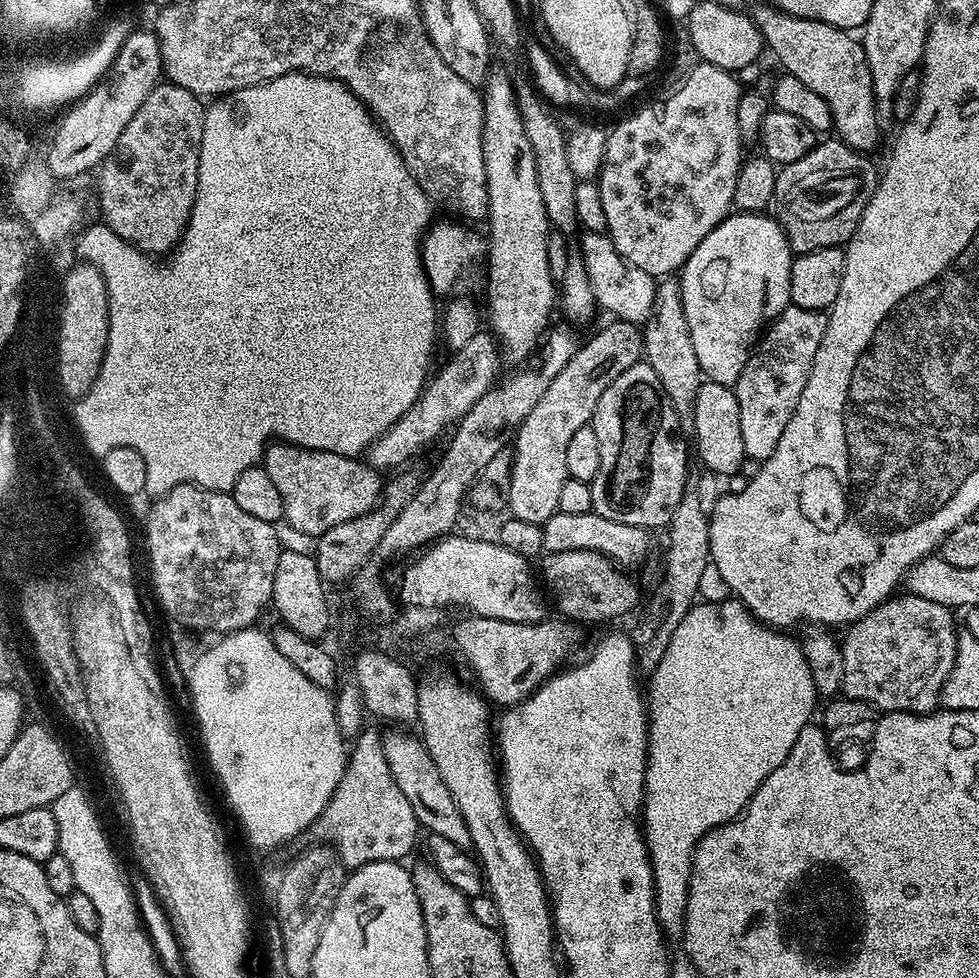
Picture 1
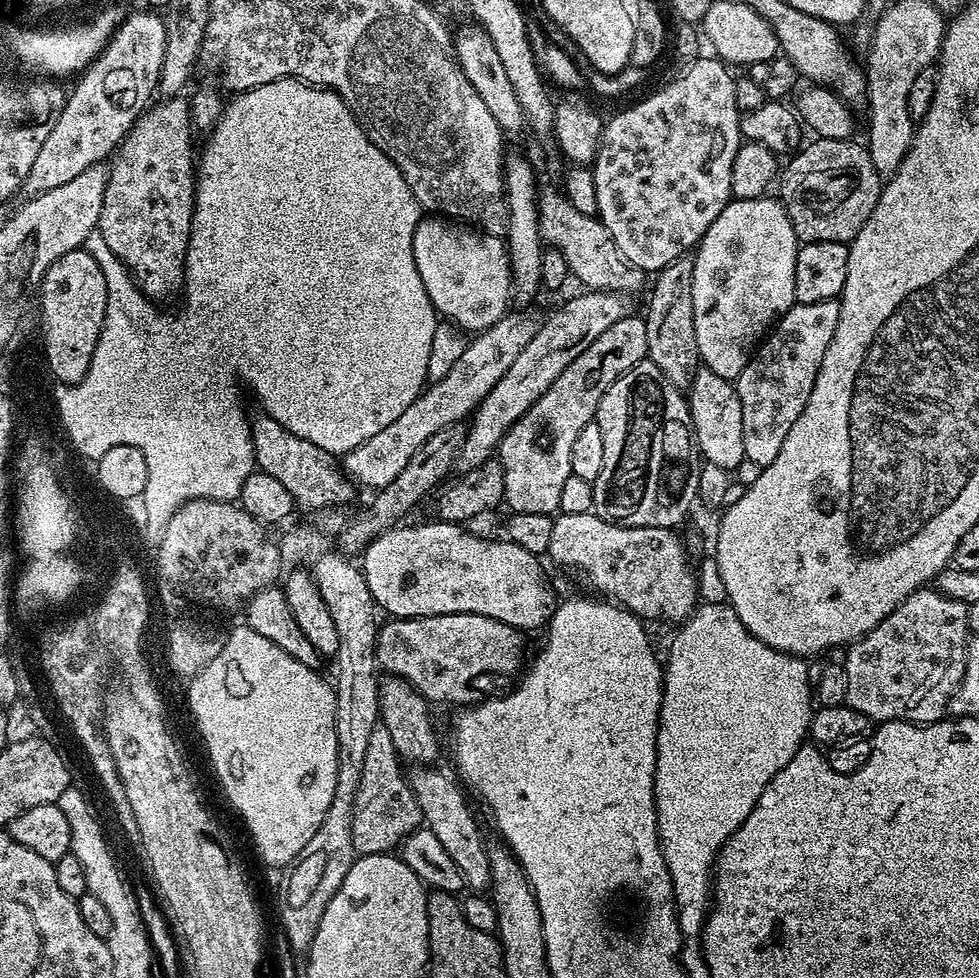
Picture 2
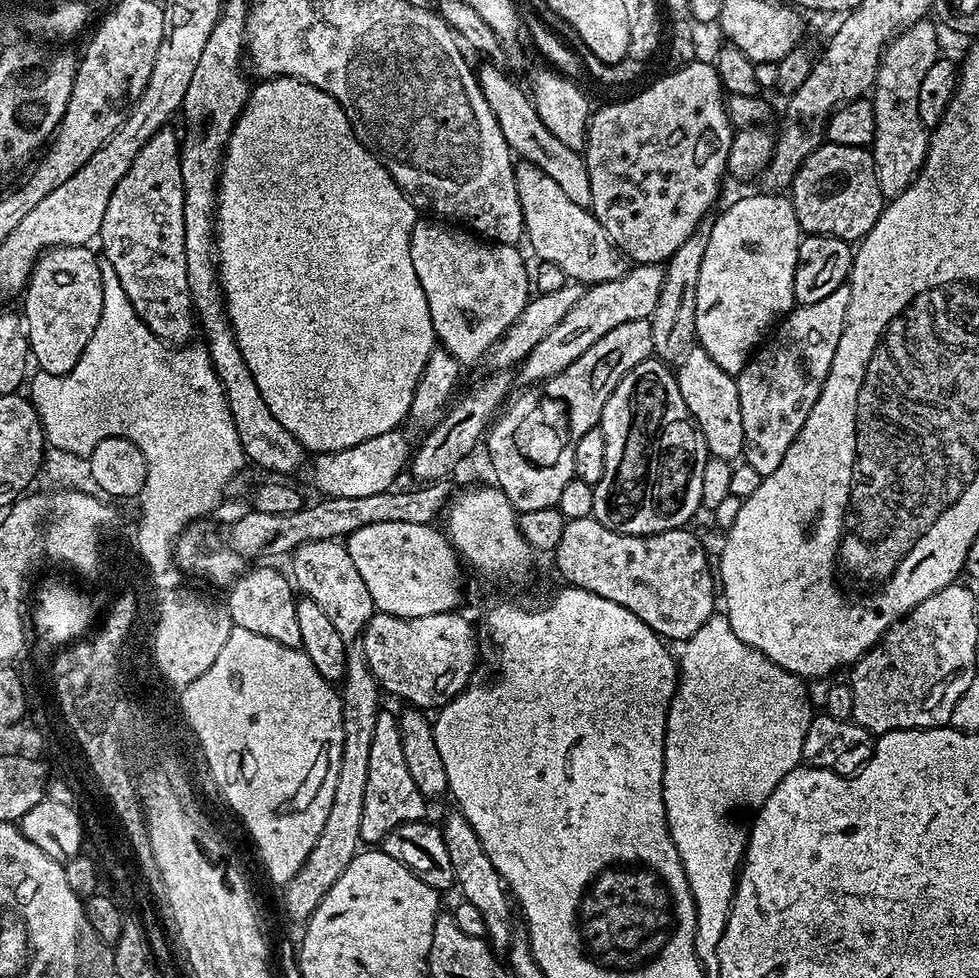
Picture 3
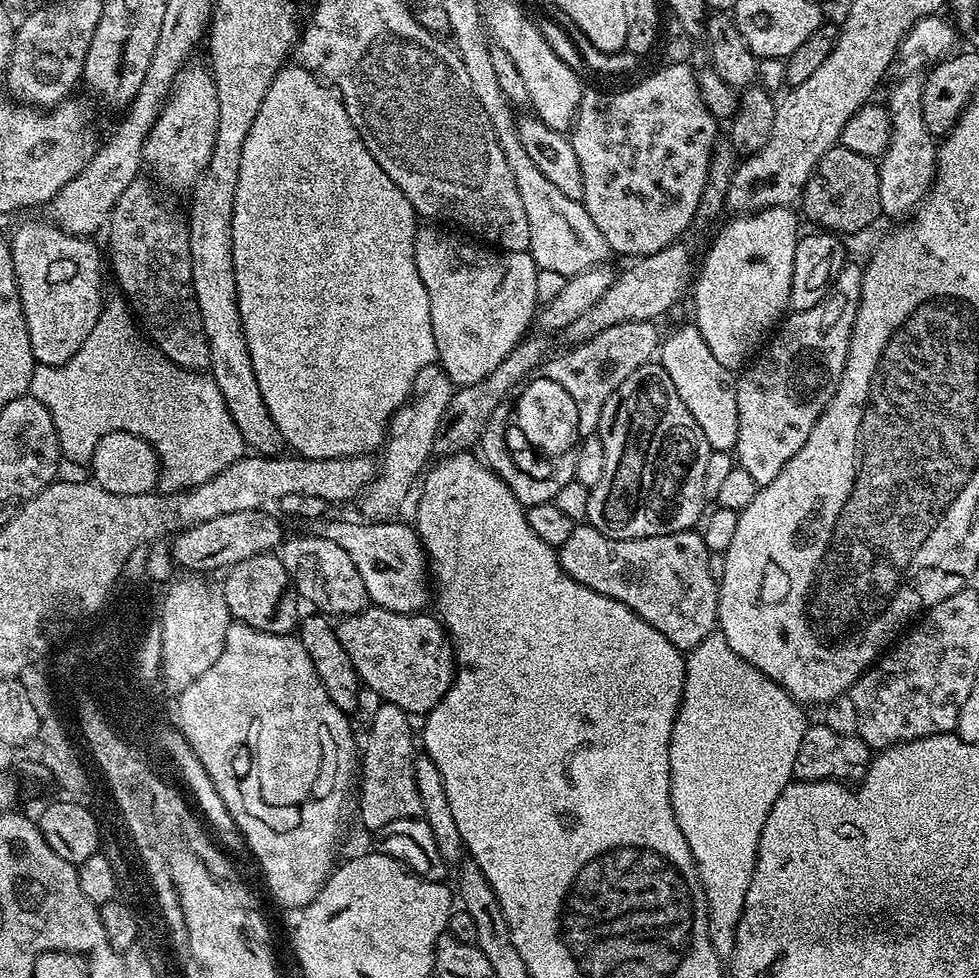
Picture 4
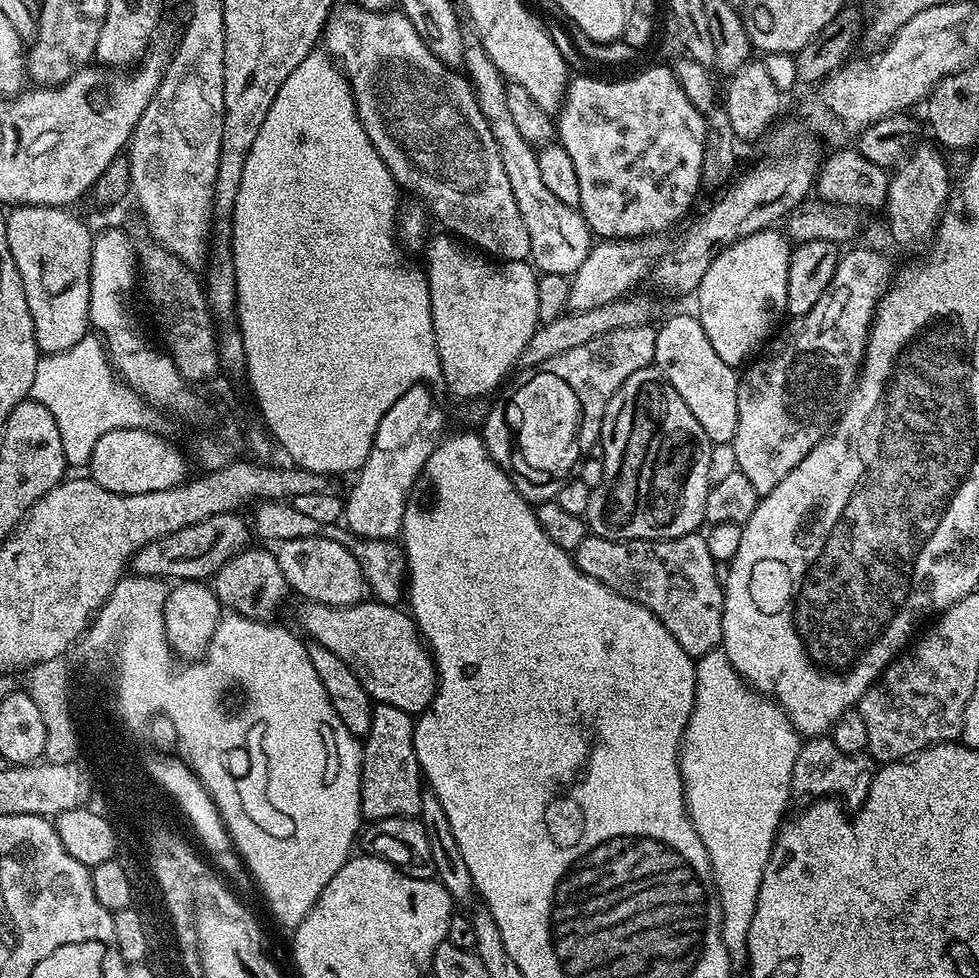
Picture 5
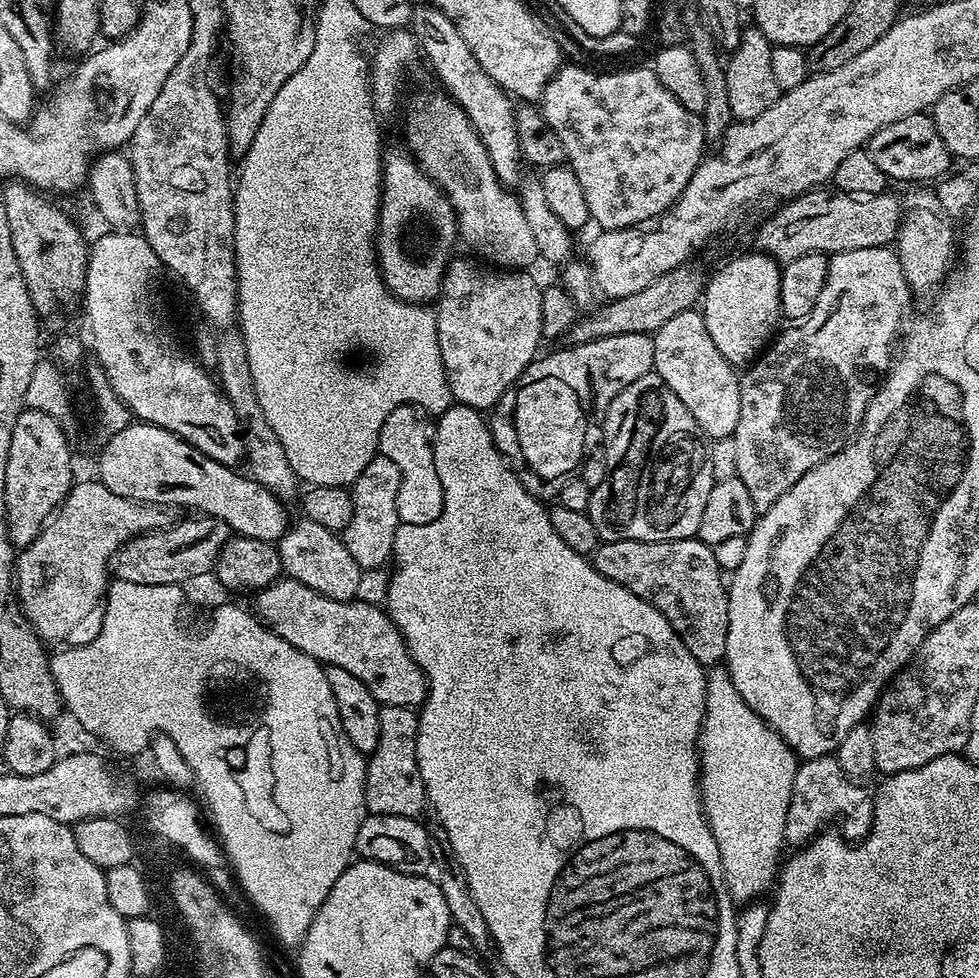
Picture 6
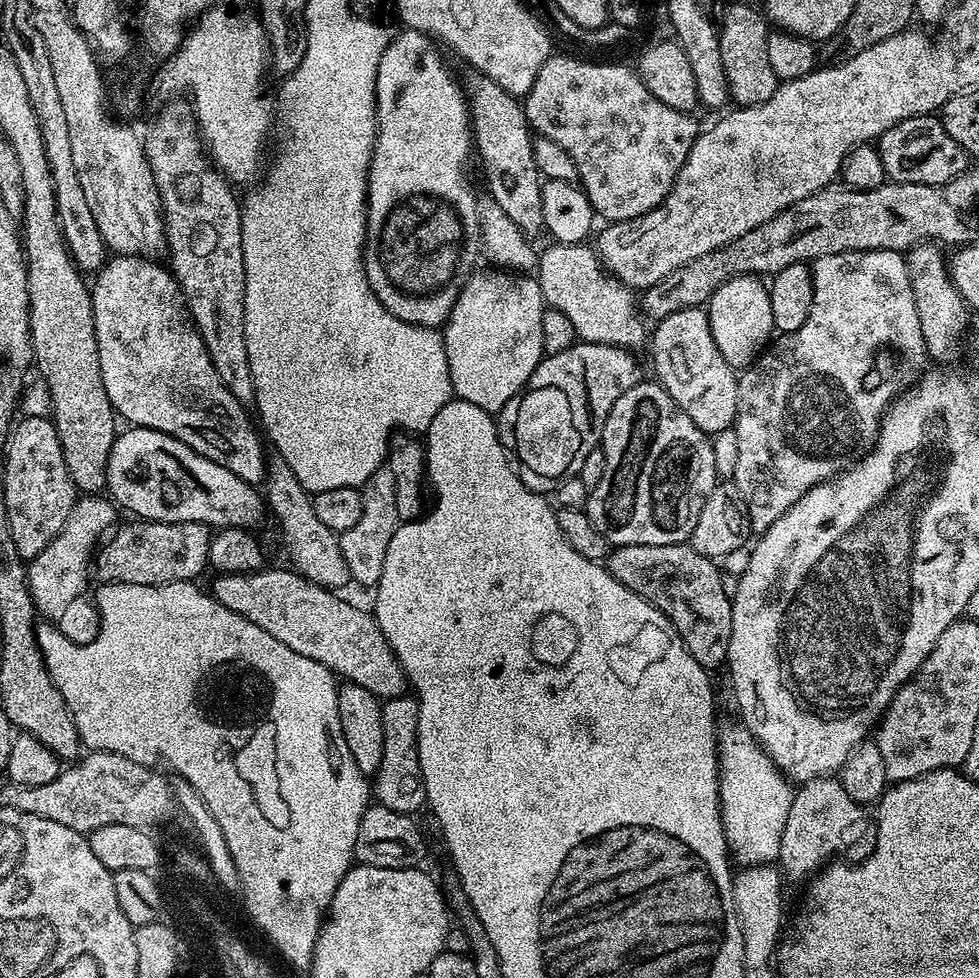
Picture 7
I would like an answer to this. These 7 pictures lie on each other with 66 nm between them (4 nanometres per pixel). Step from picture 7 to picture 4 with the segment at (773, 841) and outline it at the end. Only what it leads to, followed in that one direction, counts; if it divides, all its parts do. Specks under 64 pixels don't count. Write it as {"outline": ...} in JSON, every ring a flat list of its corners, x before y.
{"outline":[[707,636,687,653,684,693,670,738,670,800,678,826,690,846,690,854,694,854,708,899,708,933,717,950,730,950,736,941,736,927,744,913,746,890,750,890,762,828,766,826,774,802,778,802,778,794,794,779,792,771,798,758,798,746,802,746,802,734,810,726,804,712,785,688,734,654,724,636]]}

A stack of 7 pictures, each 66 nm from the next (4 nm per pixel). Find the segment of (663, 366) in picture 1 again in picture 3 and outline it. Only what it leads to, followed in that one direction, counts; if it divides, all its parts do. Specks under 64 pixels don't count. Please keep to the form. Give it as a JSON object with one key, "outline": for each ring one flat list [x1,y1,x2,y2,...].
{"outline":[[709,214,694,226,694,234,674,250,674,254,663,265,664,281,662,294,658,294,658,306,650,318,652,321,652,350,665,362,679,361,688,349,697,343,696,299,698,298,698,274,702,271,702,258,706,258,706,246,714,230,716,216]]}

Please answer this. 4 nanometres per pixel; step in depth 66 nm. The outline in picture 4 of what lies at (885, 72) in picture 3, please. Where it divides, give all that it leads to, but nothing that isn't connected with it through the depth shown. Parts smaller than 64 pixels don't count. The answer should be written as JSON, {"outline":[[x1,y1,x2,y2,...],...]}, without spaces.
{"outline":[[919,83,894,85,888,92,886,107,892,133,886,150,878,157,878,198,881,213,896,222,915,213,931,190,936,179,938,144,922,119,922,87]]}

